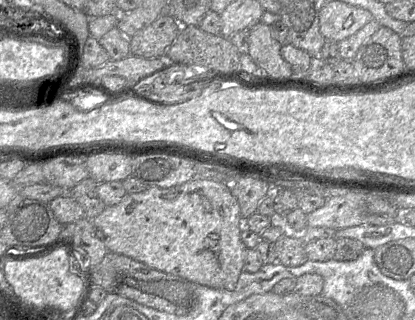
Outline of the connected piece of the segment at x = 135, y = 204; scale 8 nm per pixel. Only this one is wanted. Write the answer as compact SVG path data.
M193 178L181 185L160 188L148 186L138 193L127 193L120 203L107 206L92 219L110 252L131 257L148 266L181 276L195 284L233 290L243 271L247 247L241 240L243 219L231 183Z

